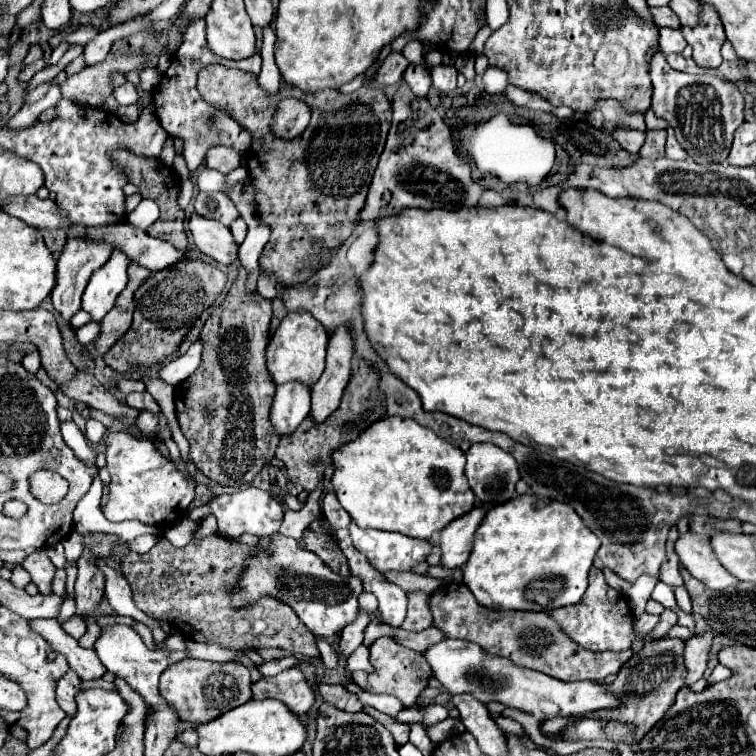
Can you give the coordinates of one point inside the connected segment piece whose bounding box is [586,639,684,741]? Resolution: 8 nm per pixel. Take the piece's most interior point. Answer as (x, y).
(646, 686)

